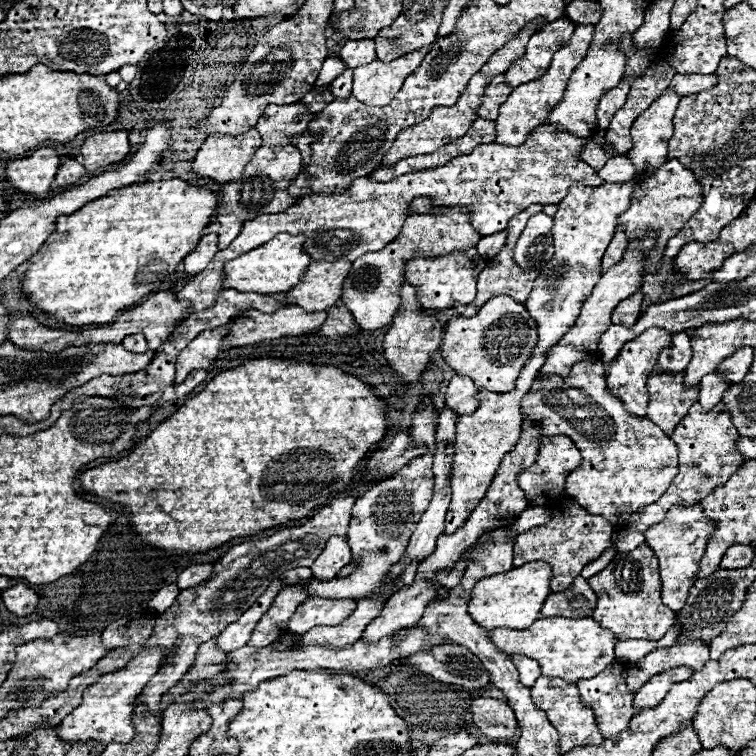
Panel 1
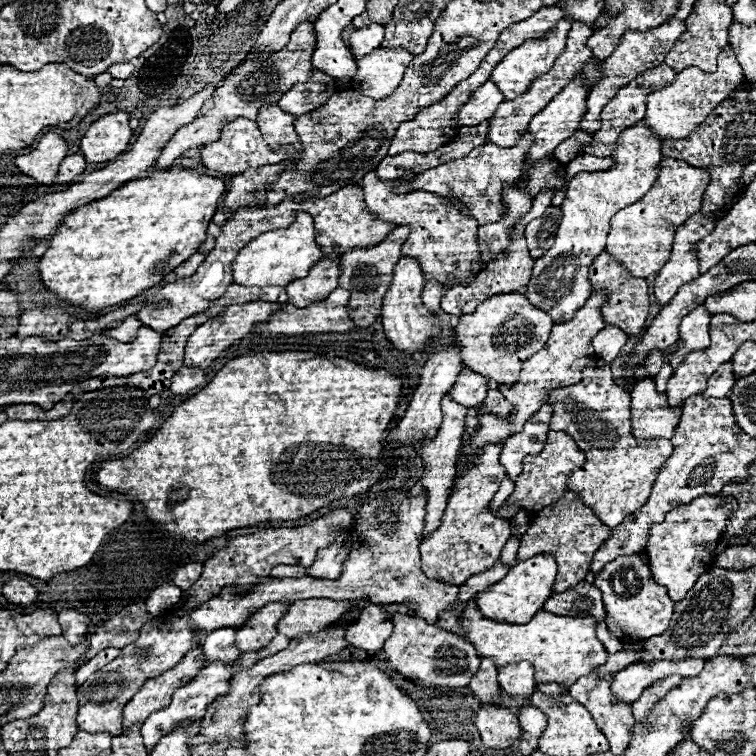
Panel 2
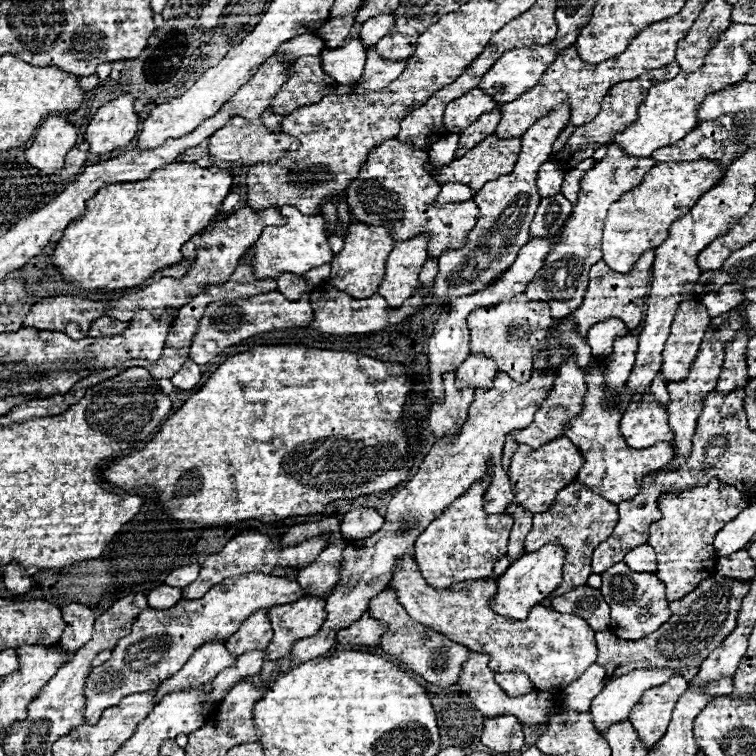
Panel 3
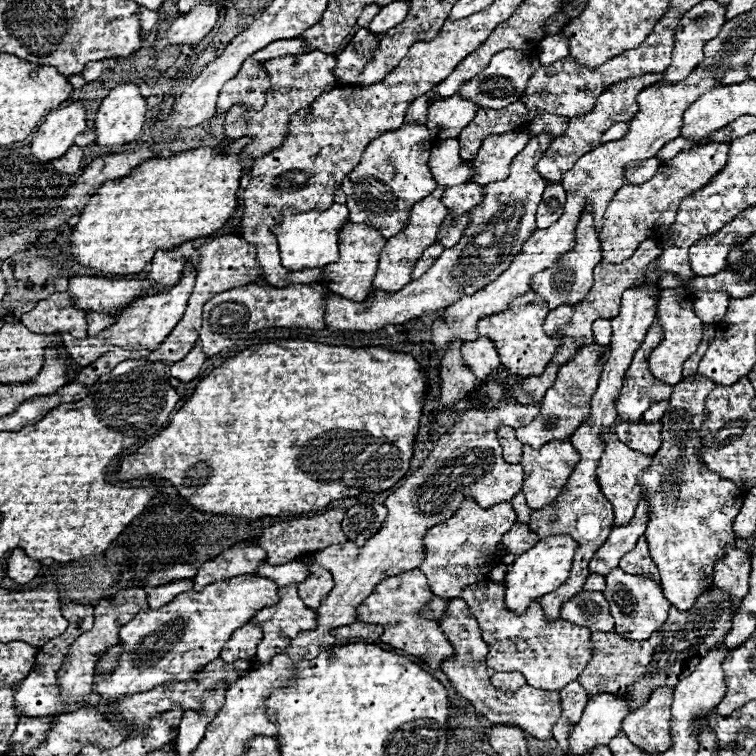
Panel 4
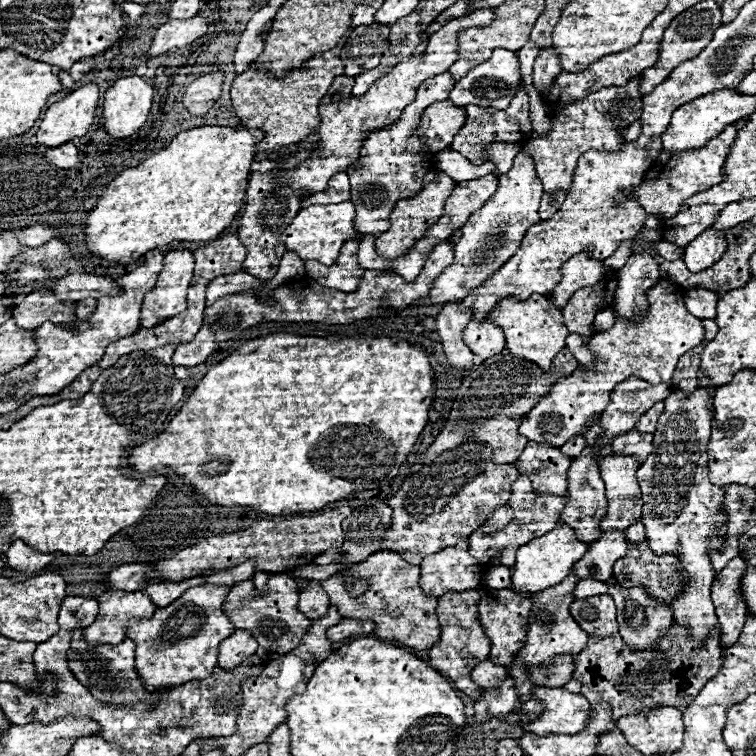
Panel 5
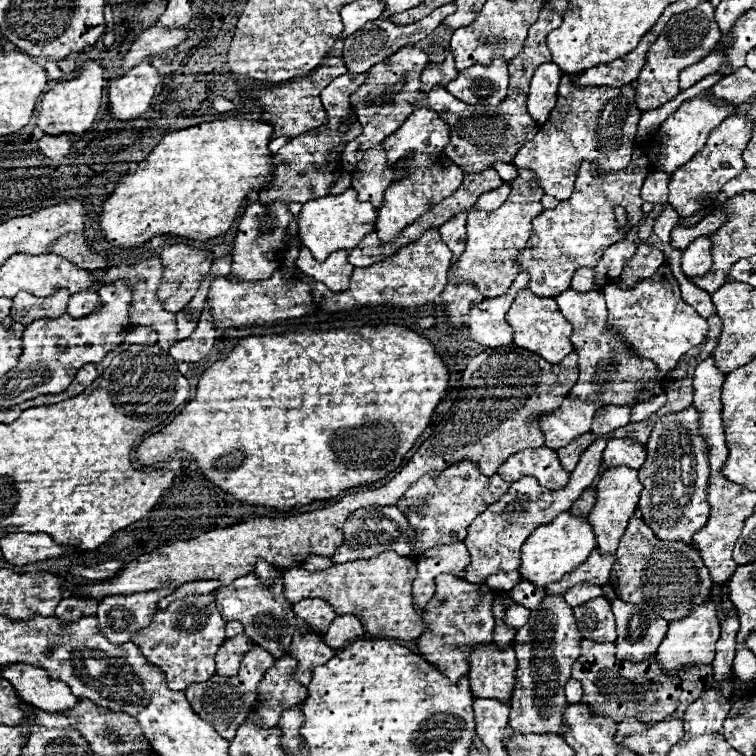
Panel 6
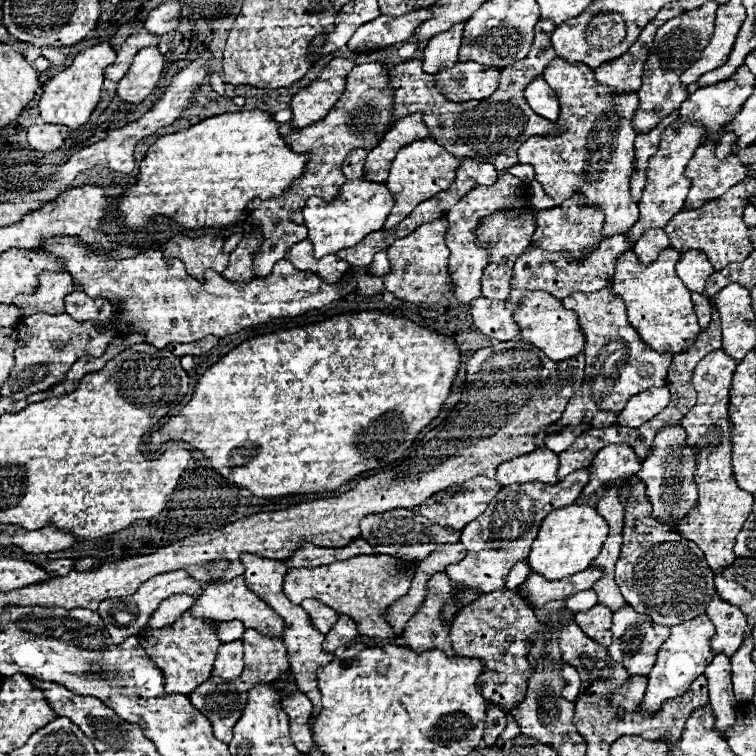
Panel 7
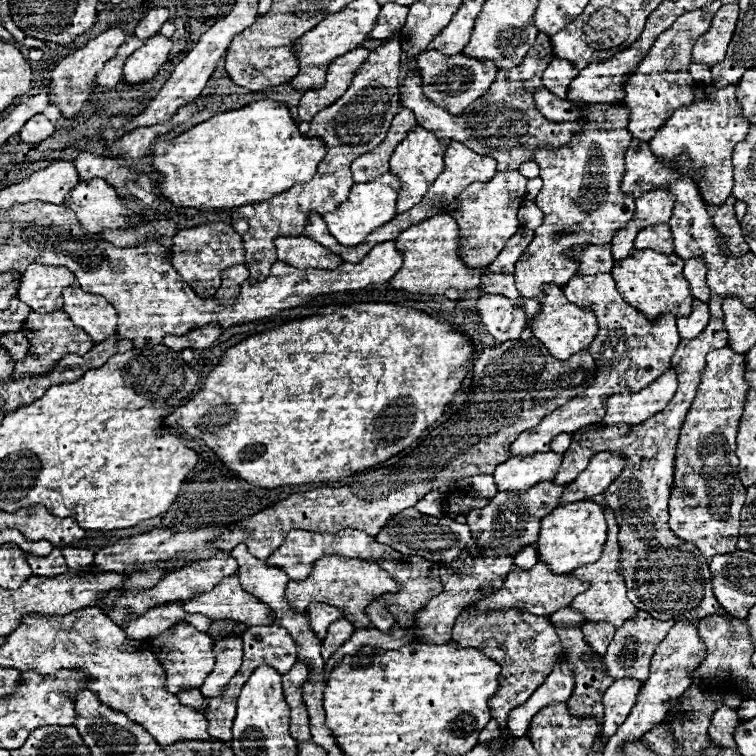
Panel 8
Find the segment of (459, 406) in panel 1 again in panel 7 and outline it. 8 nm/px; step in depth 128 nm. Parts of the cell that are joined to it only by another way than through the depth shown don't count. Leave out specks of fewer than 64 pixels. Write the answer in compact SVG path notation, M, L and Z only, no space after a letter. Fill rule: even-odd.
M612 236L604 238L602 244L598 244L588 258L582 262L576 262L572 258L566 258L562 254L554 252L542 252L534 246L530 246L514 264L514 276L512 276L512 288L540 288L556 298L564 298L566 294L574 290L602 290L602 286L610 288L612 278L614 278L614 268L616 268L616 258L620 254L632 250L634 244L628 242L624 236ZM476 298L470 304L470 314L482 334L494 342L510 342L520 334L518 326L512 320L518 302L520 301L514 302L512 298L505 301Z

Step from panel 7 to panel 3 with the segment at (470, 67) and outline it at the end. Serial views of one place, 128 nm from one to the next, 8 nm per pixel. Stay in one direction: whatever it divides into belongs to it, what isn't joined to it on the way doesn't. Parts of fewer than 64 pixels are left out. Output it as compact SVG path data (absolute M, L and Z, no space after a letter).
M552 44L546 46L526 46L526 48L514 48L514 50L506 50L496 64L484 74L480 88L484 92L488 92L498 106L508 104L512 100L516 100L520 94L524 94L526 90L530 90L532 86L536 86L536 82L540 80L540 76L544 74L544 70L548 70L548 66L556 60L558 50Z

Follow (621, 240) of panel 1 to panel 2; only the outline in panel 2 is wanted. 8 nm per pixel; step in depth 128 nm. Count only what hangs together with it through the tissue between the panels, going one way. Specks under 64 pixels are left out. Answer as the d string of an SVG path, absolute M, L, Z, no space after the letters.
M602 252L594 264L590 266L590 282L592 290L606 290L608 300L602 308L604 322L610 326L618 326L626 334L638 334L646 322L648 310L650 310L650 300L648 300L648 284L646 278L632 276L624 266L620 266L608 252Z

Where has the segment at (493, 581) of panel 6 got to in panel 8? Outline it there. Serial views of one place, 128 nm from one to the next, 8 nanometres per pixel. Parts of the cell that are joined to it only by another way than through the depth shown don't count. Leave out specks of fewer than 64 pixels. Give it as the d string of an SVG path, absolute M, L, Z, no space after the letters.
M526 546L526 548L522 548L514 556L514 566L516 568L522 568L522 570L528 570L528 566L534 566L536 562L538 562L538 554L536 554L534 546Z

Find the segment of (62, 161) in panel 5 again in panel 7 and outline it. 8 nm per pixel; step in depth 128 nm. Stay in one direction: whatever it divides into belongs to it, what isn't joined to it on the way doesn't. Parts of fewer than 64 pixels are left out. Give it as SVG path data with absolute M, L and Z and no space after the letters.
M36 124L28 128L28 142L34 150L40 152L54 152L58 150L66 140L66 134L62 126L56 124Z

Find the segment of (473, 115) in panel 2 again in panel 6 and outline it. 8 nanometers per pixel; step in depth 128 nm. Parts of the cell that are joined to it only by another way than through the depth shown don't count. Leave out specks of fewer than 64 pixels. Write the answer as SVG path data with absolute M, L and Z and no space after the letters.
M430 108L414 110L406 122L384 140L388 164L400 160L408 152L442 152L448 144L448 124Z

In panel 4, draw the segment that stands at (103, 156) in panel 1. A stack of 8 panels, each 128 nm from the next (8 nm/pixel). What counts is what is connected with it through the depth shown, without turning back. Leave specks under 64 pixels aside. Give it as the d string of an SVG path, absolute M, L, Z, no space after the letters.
M122 84L110 90L102 100L96 120L96 144L98 146L120 146L134 142L144 126L146 100L140 96L136 84Z

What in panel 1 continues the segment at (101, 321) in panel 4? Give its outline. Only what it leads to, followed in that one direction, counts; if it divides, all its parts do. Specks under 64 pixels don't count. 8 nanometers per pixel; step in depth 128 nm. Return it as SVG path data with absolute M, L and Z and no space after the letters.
M132 334L132 336L126 336L122 346L128 350L128 352L136 352L136 354L142 354L144 350L148 350L146 346L146 340L142 334Z

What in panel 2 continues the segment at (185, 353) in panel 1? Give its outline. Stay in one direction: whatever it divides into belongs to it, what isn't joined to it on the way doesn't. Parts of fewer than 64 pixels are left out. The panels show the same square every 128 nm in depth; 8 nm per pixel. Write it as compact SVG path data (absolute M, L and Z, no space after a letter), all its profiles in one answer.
M248 302L248 304L234 304L228 306L224 314L212 318L210 322L198 326L194 330L194 334L190 336L188 344L186 344L186 354L184 354L184 366L206 366L212 360L218 358L220 352L224 352L228 346L232 346L234 340L246 338L256 322L266 322L276 310L280 310L282 304L268 304L268 302Z

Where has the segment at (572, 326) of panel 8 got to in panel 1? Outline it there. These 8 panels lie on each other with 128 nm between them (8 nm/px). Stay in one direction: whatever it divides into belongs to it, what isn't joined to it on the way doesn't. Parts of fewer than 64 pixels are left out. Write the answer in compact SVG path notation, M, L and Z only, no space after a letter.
M496 296L488 300L472 318L456 316L446 322L442 336L442 358L456 372L472 378L478 390L508 392L516 376L532 356L536 346L536 324L528 310L510 296Z

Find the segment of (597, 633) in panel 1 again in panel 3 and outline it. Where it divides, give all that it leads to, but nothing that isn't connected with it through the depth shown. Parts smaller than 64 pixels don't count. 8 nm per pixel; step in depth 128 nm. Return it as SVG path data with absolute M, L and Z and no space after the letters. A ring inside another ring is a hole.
M402 554L392 570L392 582L388 582L388 588L396 592L398 602L414 620L420 620L450 640L468 646L472 652L488 654L494 672L522 670L530 676L536 690L564 690L596 662L598 648L594 642L594 630L580 616L560 614L542 604L530 610L528 620L512 620L492 612L488 600L496 594L496 580L468 580L446 590L436 590L422 578L416 556ZM244 574L240 578L226 578L196 602L180 600L168 610L144 610L144 614L140 614L132 624L132 632L124 636L114 648L114 656L106 664L90 670L88 682L84 686L86 722L98 722L108 706L118 706L128 694L148 692L156 682L176 674L204 642L228 640L256 610L276 606L280 602L294 602L296 598L304 596L308 594L300 590L296 580L278 578L272 574Z

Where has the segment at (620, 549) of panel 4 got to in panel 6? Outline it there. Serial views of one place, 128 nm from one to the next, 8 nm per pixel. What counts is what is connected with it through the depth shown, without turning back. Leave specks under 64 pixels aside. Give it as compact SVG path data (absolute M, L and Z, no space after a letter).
M598 548L586 558L584 564L576 566L576 570L568 572L560 582L546 586L546 594L566 594L568 588L580 584L580 582L590 582L590 584L608 584L610 570L614 564L616 556L614 554L600 554Z

